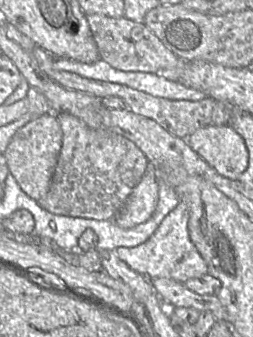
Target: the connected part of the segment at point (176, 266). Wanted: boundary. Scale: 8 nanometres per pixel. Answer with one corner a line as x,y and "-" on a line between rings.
180,201
179,204
163,219
153,235
144,243
135,247
118,247
117,256
130,268
152,280
171,278
185,283
191,278
208,274
208,265
190,238
188,223
190,209

